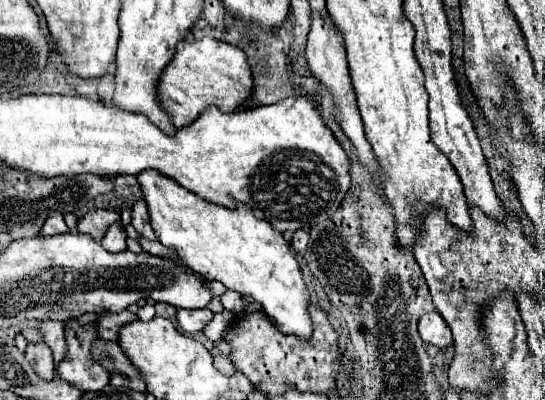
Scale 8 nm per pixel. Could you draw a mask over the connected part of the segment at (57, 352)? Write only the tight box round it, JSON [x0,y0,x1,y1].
[37,320,65,364]

